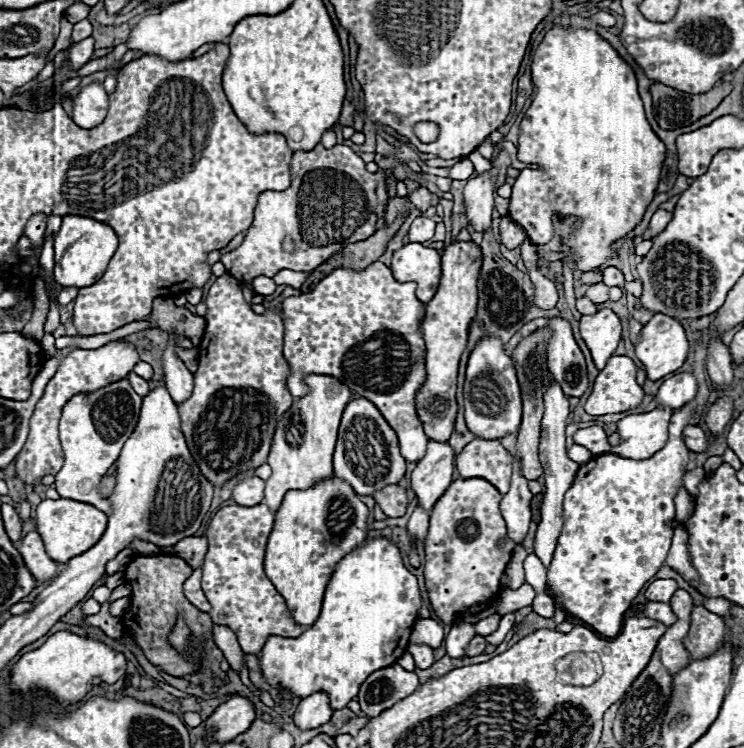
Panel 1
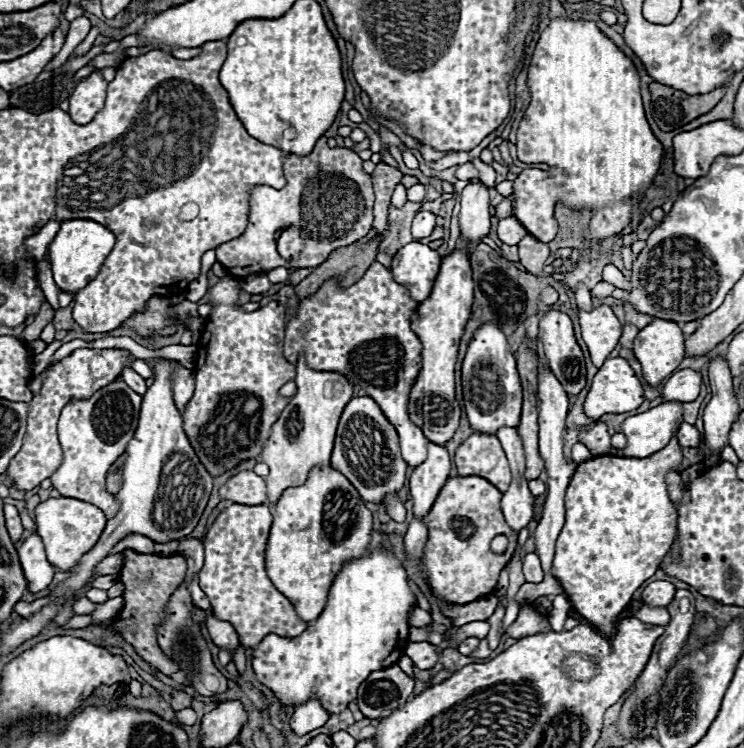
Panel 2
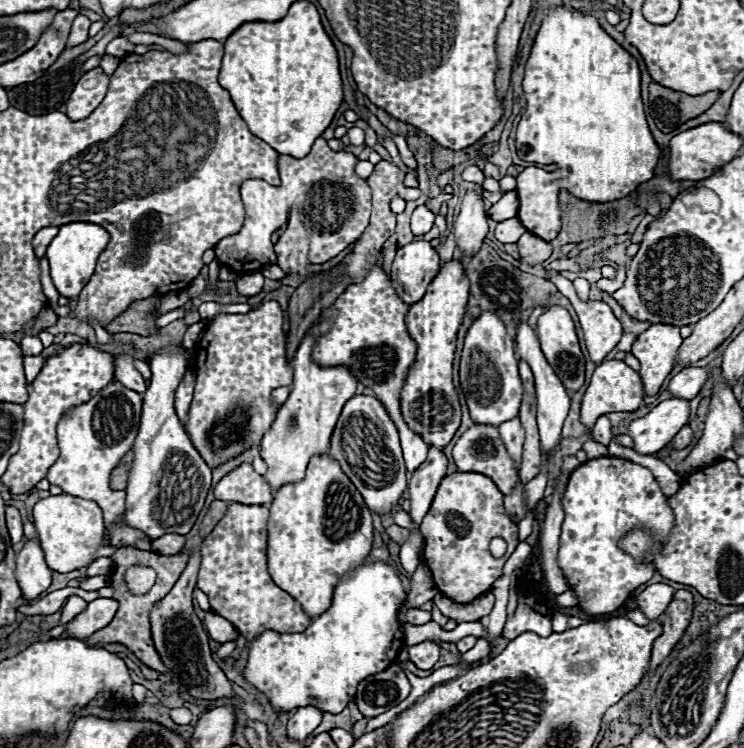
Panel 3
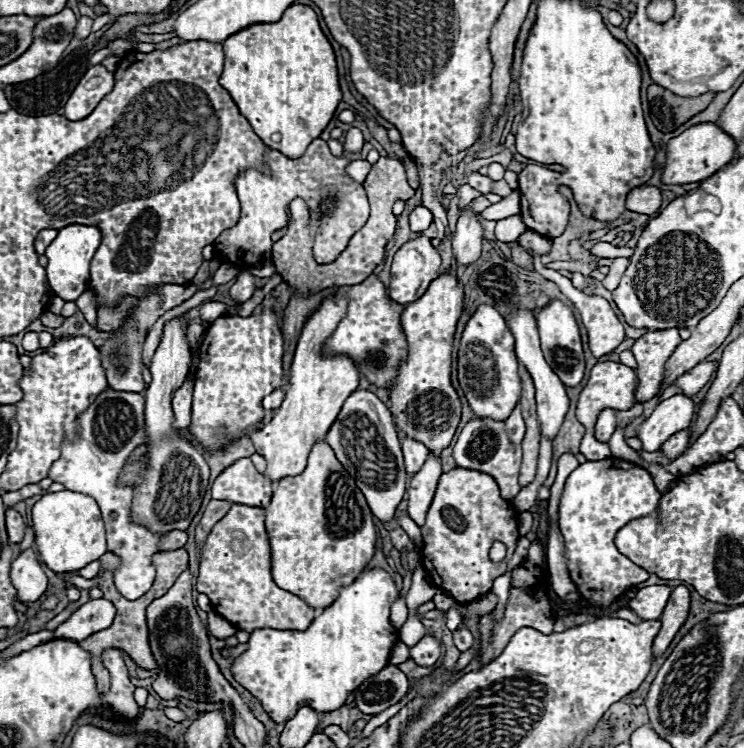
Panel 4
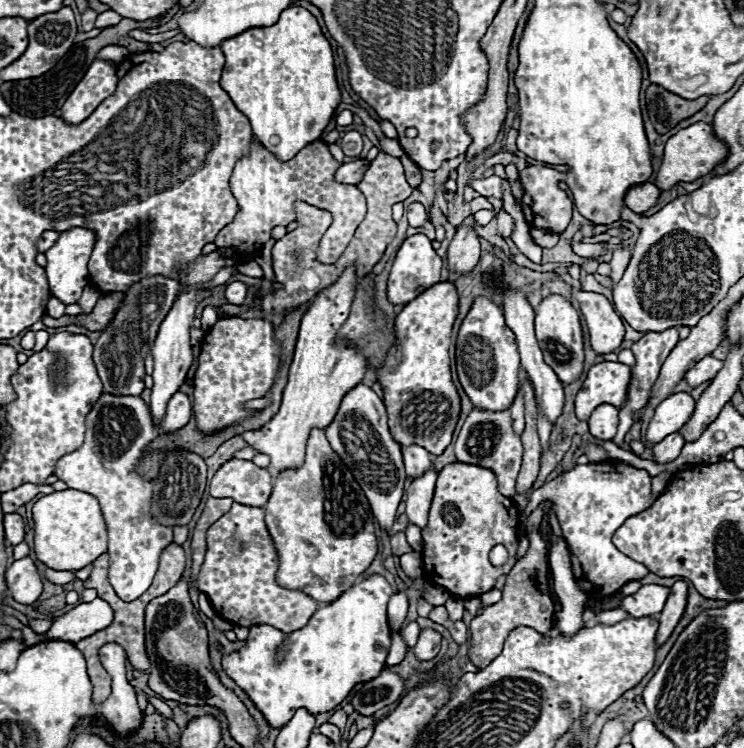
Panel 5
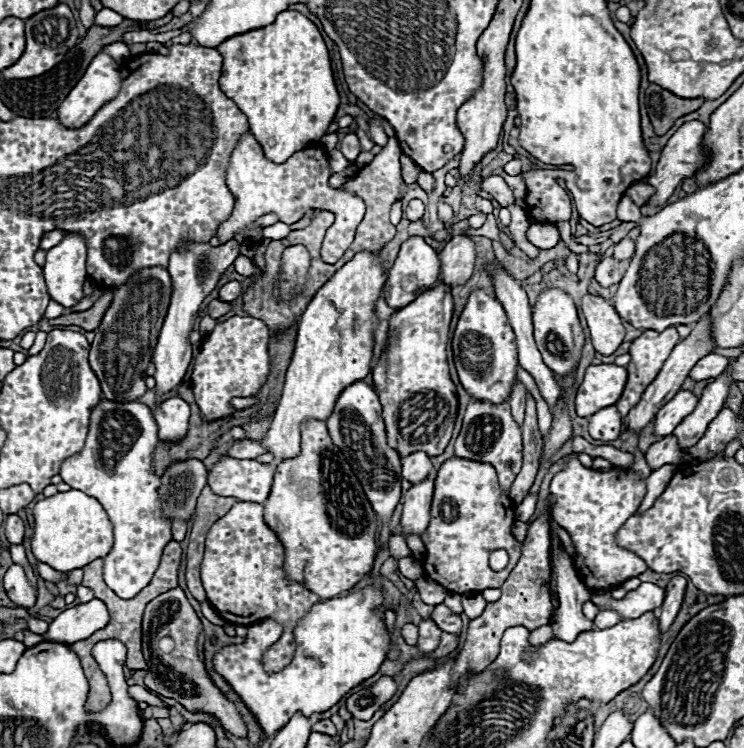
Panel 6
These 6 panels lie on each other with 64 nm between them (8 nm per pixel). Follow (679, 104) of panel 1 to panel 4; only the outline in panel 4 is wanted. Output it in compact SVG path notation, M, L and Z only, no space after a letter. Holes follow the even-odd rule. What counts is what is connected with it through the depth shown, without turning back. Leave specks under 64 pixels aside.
M658 84L648 86L650 116L654 126L664 134L676 130L680 124L702 112L712 102L712 98L714 98L712 92L702 94L698 98L682 98Z

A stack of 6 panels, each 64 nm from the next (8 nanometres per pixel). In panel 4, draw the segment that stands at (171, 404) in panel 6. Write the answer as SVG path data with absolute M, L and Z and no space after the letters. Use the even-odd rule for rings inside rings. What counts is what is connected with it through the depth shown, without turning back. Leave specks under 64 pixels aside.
M186 380L172 398L172 412L174 412L174 428L188 428L190 426L190 402L192 402L192 388L194 382Z

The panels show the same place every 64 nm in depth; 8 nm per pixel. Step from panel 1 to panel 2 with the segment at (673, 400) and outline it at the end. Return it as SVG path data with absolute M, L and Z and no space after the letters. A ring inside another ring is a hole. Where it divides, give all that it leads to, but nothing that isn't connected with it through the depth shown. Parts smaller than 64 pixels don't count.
M680 370L668 378L664 384L664 400L678 400L678 402L692 402L696 400L702 386L700 370Z

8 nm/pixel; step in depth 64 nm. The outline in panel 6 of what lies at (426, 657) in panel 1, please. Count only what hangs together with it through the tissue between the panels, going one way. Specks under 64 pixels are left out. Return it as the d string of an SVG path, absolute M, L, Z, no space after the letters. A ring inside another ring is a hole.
M422 618L422 622L418 624L420 628L420 638L418 638L418 648L422 654L430 654L432 650L436 650L438 642L440 642L440 634L442 630L434 624L432 618Z

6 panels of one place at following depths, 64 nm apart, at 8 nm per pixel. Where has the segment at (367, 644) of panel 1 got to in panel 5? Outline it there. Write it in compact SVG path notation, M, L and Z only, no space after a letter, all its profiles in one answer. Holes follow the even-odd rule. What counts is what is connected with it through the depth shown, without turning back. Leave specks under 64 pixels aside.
M378 574L354 584L338 600L320 606L304 628L288 636L288 652L282 664L276 664L276 652L284 642L284 632L270 624L252 626L246 638L246 646L222 656L222 670L248 694L254 706L262 712L264 720L270 724L270 728L280 728L282 724L286 724L286 720L290 720L290 716L294 716L298 708L306 708L310 714L330 712L350 694L350 690L356 684L364 680L372 680L384 670L386 656L390 650L390 628L386 620L386 604L392 594L394 592L386 582L386 578Z

